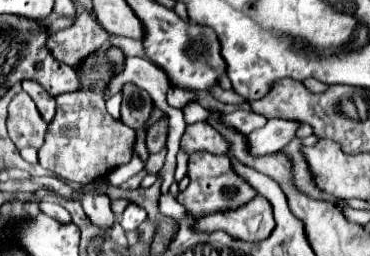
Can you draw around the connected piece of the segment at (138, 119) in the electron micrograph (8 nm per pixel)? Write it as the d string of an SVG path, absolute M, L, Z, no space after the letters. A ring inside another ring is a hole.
M125 83L121 89L123 101L121 101L121 121L129 127L133 127L137 131L137 153L141 155L141 159L147 159L147 149L145 149L145 131L143 125L151 115L153 109L153 101L149 97L147 91L139 89L133 83Z

